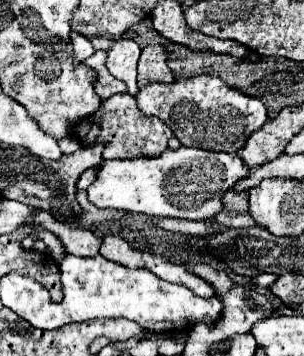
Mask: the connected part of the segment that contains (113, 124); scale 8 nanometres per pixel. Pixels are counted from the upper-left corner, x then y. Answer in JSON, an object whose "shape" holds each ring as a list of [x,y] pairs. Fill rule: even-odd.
{"shape":[[[128,93],[124,95],[114,95],[106,101],[102,101],[100,109],[84,119],[82,123],[76,123],[72,127],[72,137],[78,139],[80,143],[86,139],[88,131],[92,129],[94,123],[100,123],[100,137],[96,137],[96,143],[104,143],[104,159],[136,159],[136,157],[156,157],[160,155],[164,149],[168,149],[168,139],[172,137],[172,131],[156,117],[148,117],[144,115],[138,105],[136,99]]]}

